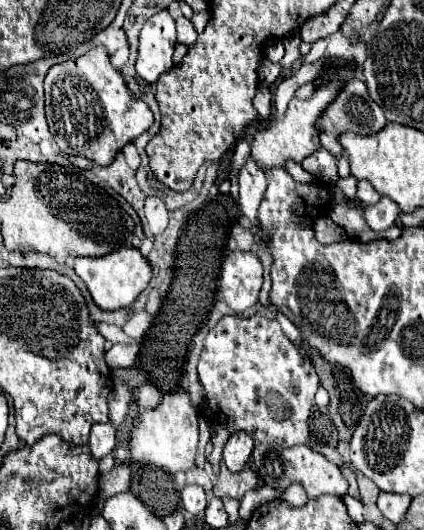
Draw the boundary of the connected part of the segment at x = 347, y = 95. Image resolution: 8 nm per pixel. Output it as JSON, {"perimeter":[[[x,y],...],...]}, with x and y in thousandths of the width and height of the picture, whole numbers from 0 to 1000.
{"perimeter":[[[823,149],[818,157],[809,157],[800,179],[762,206],[752,228],[748,228],[748,243],[752,243],[752,258],[757,258],[757,274],[781,289],[781,292],[804,292],[809,281],[800,277],[800,251],[809,247],[833,247],[847,255],[870,255],[870,251],[889,251],[908,240],[913,225],[899,209],[899,202],[866,179],[861,157],[851,149]]]}

